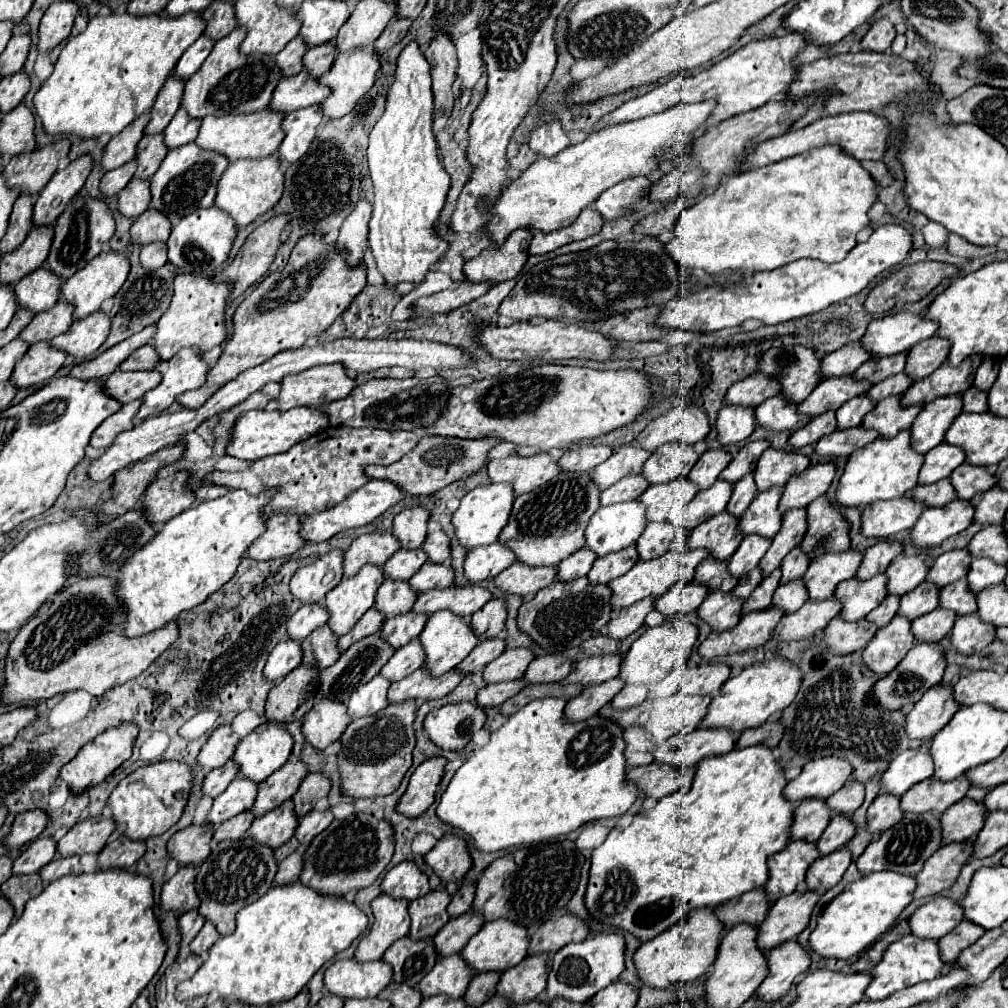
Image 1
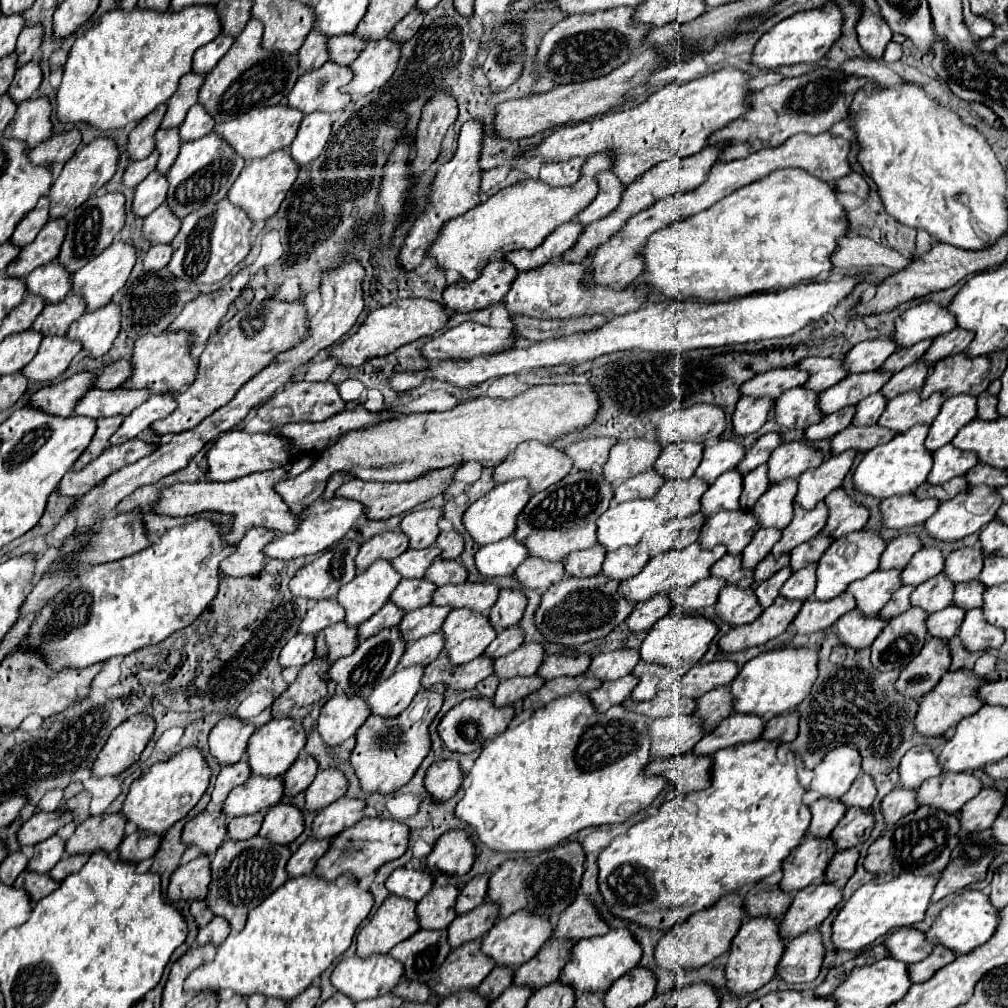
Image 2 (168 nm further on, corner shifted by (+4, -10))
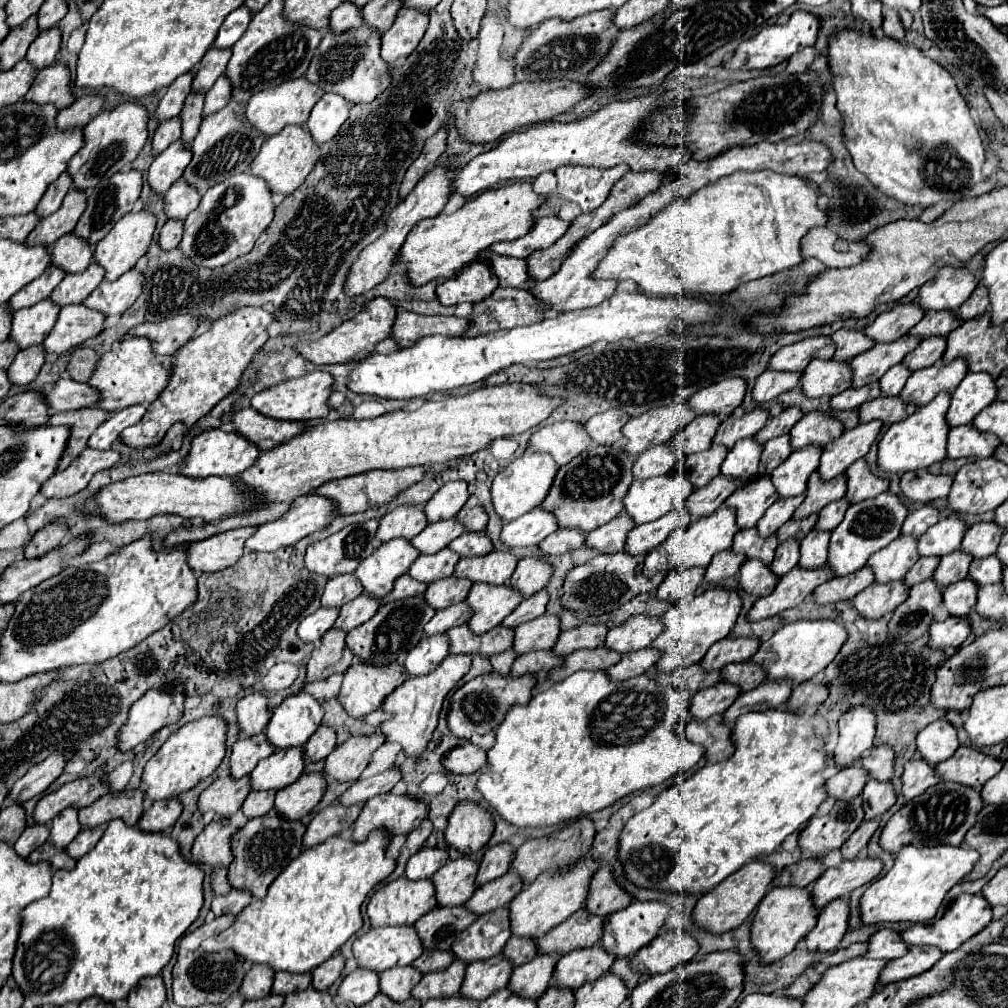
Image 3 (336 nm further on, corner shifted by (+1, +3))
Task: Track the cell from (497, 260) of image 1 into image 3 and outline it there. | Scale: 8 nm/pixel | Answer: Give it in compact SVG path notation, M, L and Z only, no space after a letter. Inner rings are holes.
M473 261L459 275L437 285L437 299L441 305L459 305L459 303L477 303L491 295L497 287L493 271L483 261Z

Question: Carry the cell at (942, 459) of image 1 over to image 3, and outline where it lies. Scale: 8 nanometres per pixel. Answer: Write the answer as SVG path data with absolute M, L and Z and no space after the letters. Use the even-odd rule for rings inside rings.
M971 423L953 427L949 431L949 443L947 443L947 457L959 459L959 457L991 457L995 449L1001 445L997 435L983 433L975 429Z

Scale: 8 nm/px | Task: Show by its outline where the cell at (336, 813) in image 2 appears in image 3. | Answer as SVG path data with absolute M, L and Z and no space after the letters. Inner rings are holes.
M387 769L385 773L367 777L367 779L359 779L355 781L339 799L339 803L361 803L361 801L369 801L371 797L379 795L379 793L387 793L393 789L393 785L401 781L401 771L395 769Z

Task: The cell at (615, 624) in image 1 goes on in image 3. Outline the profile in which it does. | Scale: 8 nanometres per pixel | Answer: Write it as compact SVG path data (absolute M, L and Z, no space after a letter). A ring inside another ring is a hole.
M691 567L691 569L673 569L667 573L665 581L657 589L657 597L665 601L679 601L679 599L691 599L703 581L705 569L703 567Z

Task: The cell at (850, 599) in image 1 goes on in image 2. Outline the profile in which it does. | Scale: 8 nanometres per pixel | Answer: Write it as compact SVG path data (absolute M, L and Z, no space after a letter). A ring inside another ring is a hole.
M874 570L866 578L852 582L846 592L854 596L856 610L860 614L876 616L898 588L900 570Z

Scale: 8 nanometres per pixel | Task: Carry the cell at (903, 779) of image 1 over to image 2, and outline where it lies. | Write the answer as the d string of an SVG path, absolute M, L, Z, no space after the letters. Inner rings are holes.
M928 746L910 748L898 766L898 784L908 790L920 788L920 784L932 776L938 776L940 768L936 756Z

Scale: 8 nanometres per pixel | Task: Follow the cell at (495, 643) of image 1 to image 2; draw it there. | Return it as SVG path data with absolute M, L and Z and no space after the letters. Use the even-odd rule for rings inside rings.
M518 626L506 628L506 630L502 630L502 632L490 642L490 646L484 650L482 656L490 658L490 660L496 660L496 658L506 656L508 652L516 650L520 644L522 644L522 632L520 632L520 628L518 628Z

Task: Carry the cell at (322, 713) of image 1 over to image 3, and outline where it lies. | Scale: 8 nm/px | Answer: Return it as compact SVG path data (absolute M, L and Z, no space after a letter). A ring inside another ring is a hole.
M359 659L345 671L345 679L339 691L339 701L353 717L365 717L379 709L385 697L407 679L401 663L389 663L383 667L363 663Z

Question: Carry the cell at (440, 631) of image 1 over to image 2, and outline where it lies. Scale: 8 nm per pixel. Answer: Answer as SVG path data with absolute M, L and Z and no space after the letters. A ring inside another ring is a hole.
M452 610L442 628L444 650L450 664L460 666L474 658L478 658L484 648L496 638L496 630L490 628L488 618L484 614L474 614L468 610Z

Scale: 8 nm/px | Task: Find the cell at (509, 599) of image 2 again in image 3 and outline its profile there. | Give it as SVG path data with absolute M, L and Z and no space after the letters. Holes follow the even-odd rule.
M531 555L517 563L517 569L509 585L519 589L527 597L533 595L535 591L541 591L549 583L551 575L553 575L553 565L537 555Z

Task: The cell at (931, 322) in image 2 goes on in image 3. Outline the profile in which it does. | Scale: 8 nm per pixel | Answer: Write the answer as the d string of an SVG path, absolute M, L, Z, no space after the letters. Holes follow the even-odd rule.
M945 265L939 275L919 289L919 305L923 309L957 311L977 287L977 277L967 267Z

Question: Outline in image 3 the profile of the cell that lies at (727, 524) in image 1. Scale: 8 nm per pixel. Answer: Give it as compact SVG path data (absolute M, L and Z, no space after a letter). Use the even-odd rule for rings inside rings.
M761 475L745 483L739 491L735 491L725 505L737 509L737 523L741 529L755 527L757 521L763 517L763 513L779 499L771 477Z

